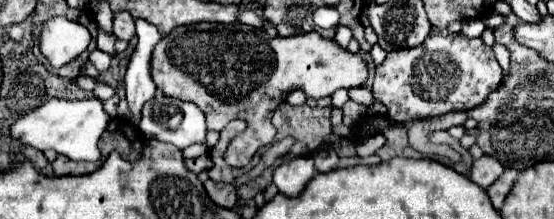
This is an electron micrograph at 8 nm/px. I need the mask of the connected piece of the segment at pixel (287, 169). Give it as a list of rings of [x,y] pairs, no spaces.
[[[296,156],[274,168],[274,184],[286,196],[298,196],[306,182],[316,174],[312,156]]]

